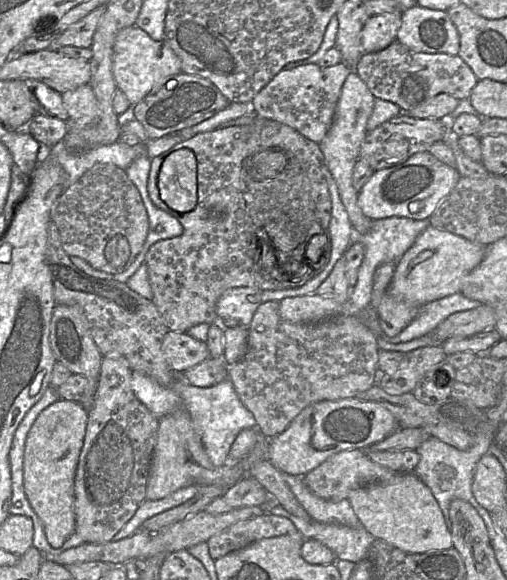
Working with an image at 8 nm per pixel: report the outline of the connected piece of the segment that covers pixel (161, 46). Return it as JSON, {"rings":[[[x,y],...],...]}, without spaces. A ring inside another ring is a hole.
{"rings":[[[135,25],[122,29],[113,47],[112,71],[117,85],[131,105],[162,85],[169,77],[181,73],[181,62],[165,41],[155,41]]]}

